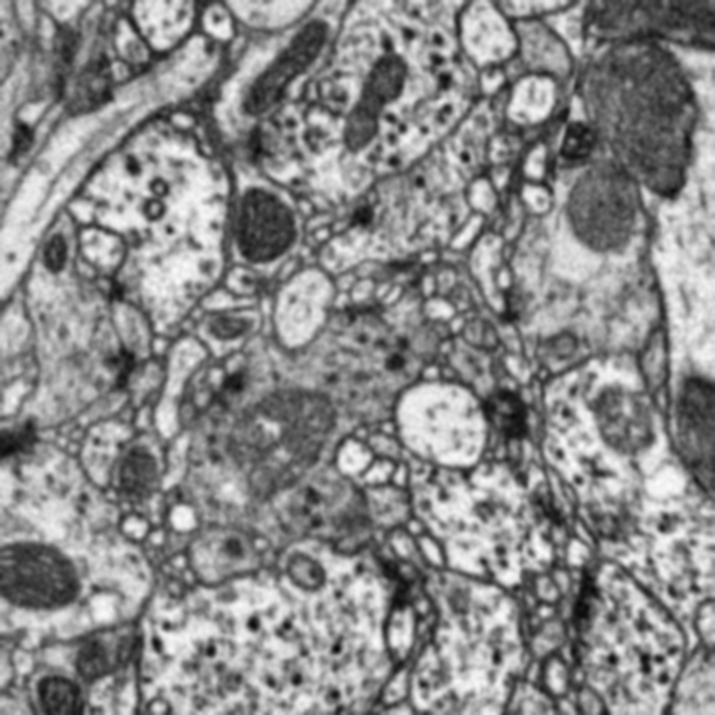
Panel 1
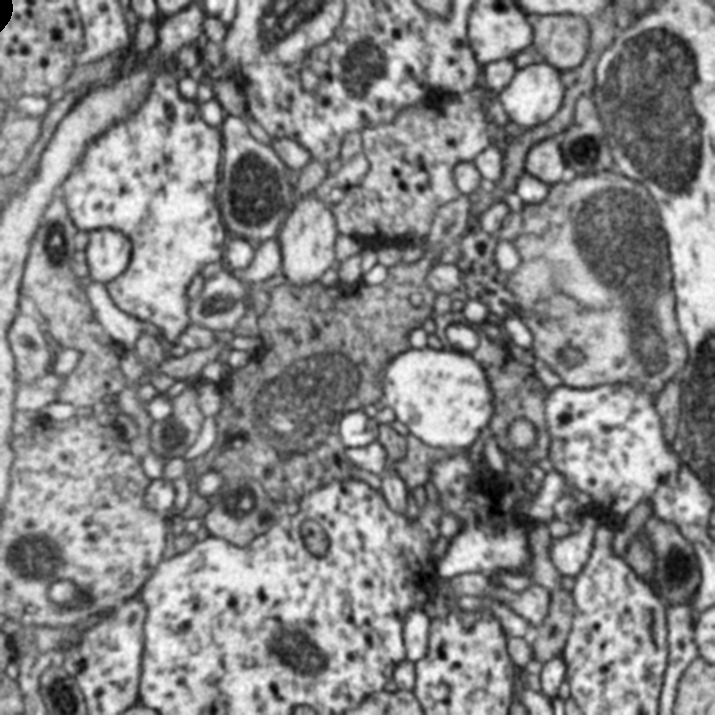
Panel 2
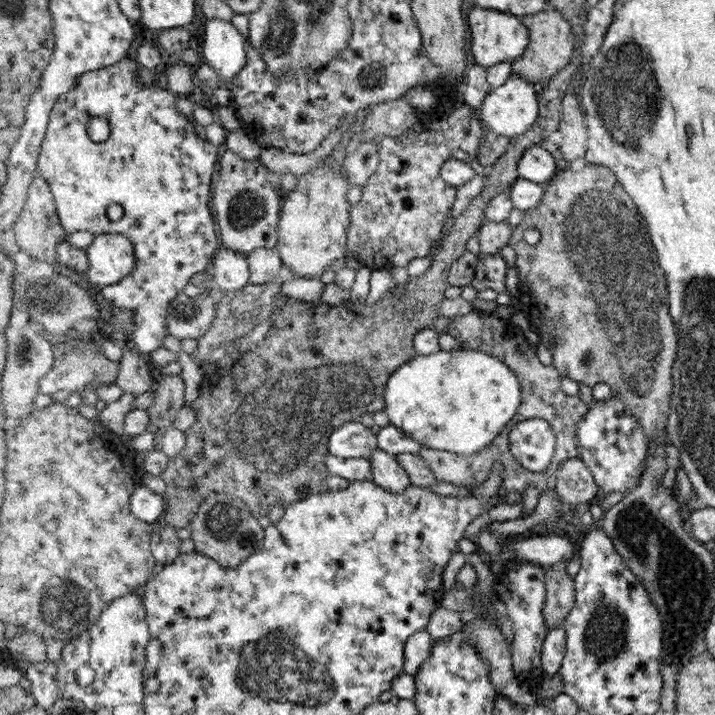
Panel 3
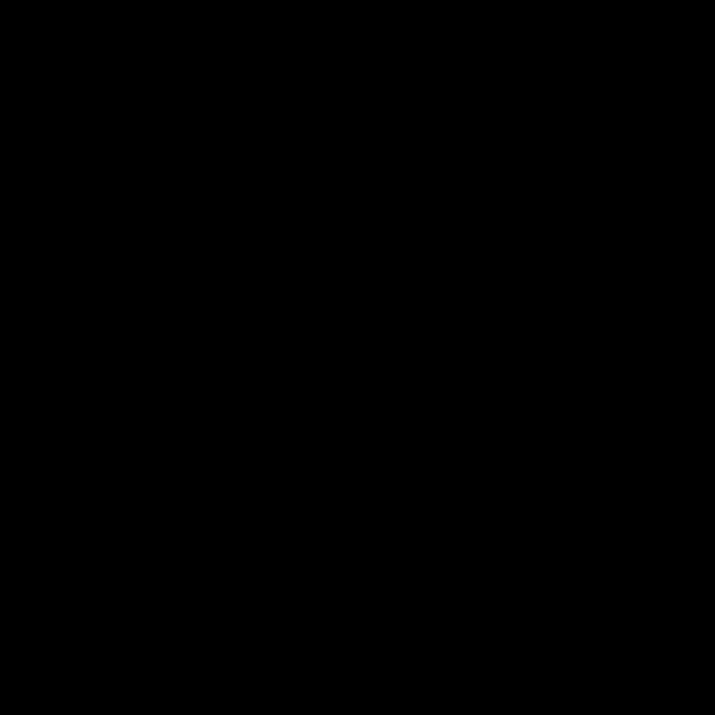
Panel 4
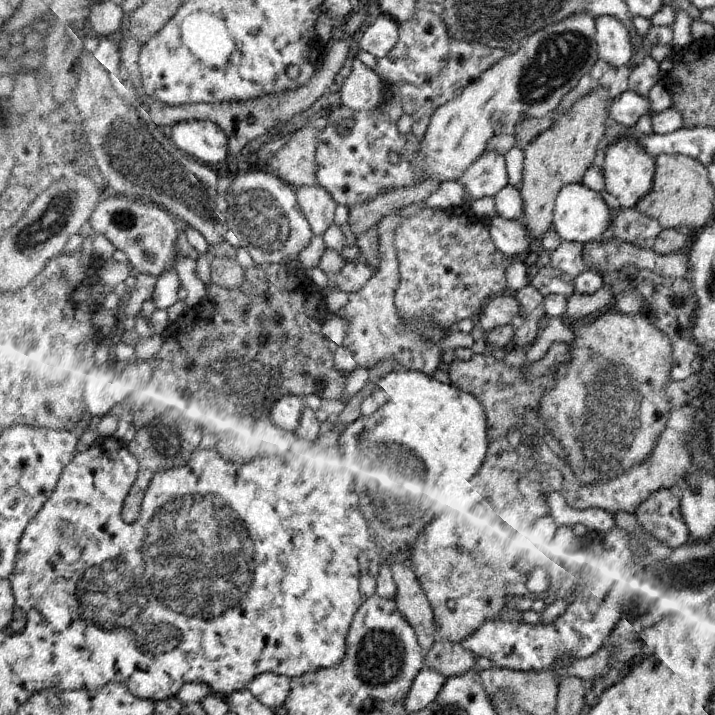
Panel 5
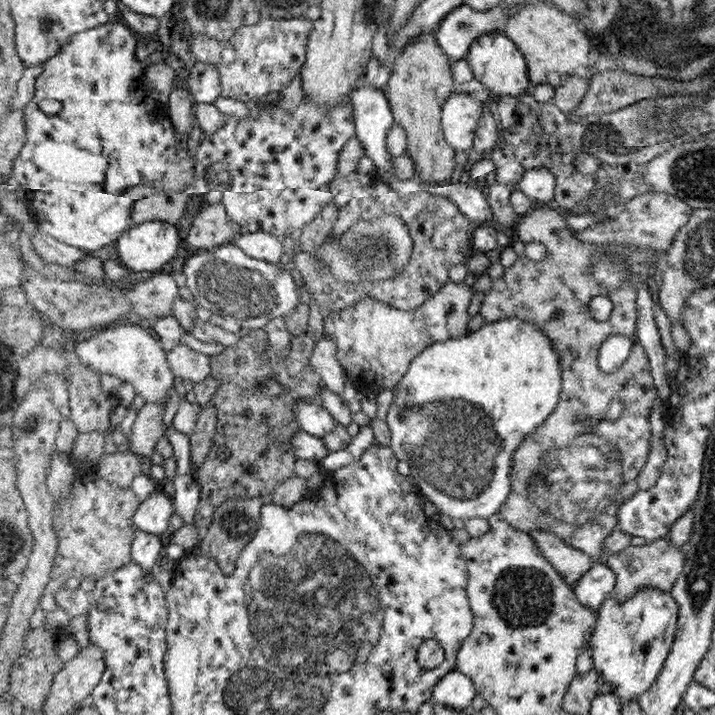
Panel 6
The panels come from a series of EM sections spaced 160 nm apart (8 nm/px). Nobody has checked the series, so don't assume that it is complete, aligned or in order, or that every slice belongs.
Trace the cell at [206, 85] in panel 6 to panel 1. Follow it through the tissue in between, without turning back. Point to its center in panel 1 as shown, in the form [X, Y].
[218, 23]

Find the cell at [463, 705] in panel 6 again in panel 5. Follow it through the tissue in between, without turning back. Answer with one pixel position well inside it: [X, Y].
[272, 689]

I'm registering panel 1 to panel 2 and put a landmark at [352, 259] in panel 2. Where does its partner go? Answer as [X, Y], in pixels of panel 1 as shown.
[358, 292]

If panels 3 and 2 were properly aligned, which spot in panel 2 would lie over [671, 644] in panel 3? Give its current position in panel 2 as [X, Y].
[671, 647]

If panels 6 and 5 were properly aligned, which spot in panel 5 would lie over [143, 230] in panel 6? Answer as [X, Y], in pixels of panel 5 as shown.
[217, 123]

